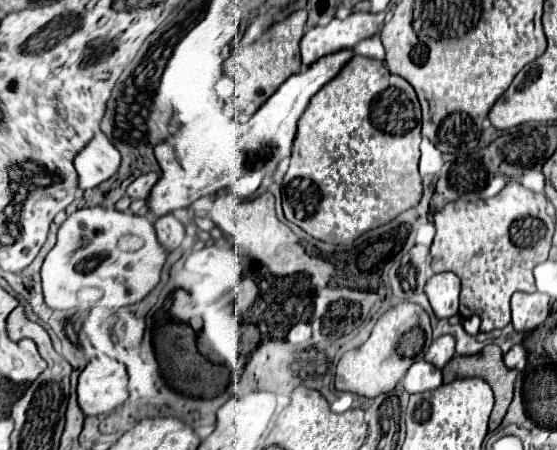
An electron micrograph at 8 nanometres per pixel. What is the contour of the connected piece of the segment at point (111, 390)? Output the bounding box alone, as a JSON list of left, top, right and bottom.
[77,356,127,416]

